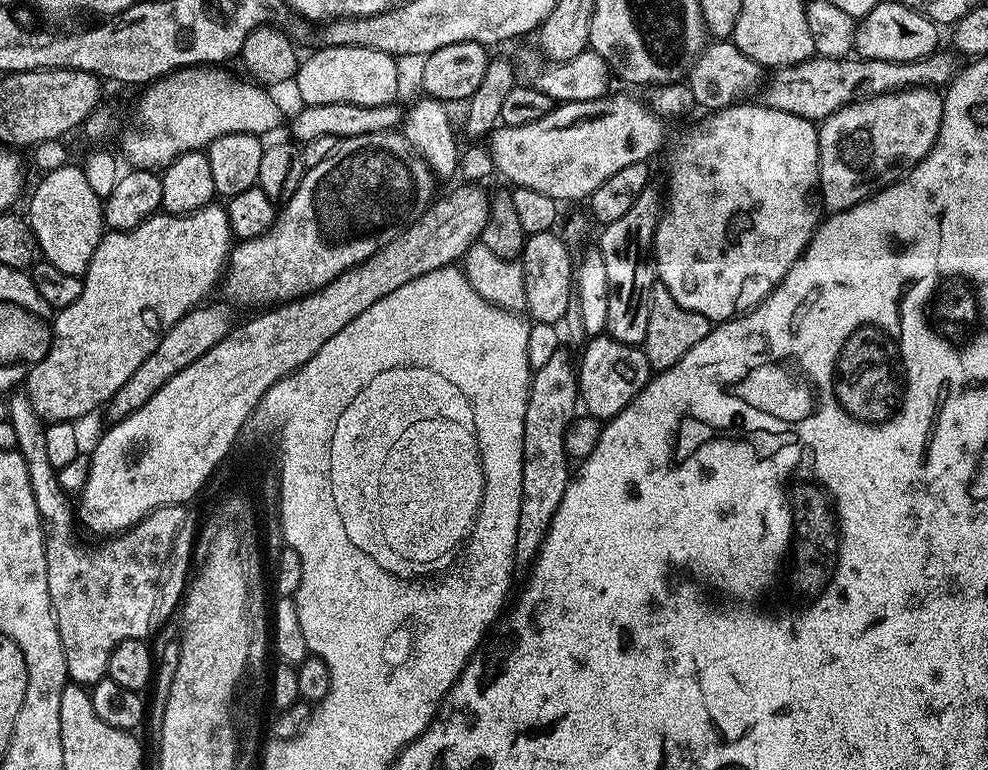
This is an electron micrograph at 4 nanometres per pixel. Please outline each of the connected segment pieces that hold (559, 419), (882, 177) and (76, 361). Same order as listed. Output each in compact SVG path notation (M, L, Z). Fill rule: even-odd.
M564 350L554 353L542 367L533 371L532 382L528 386L522 466L522 510L518 510L518 542L514 542L516 563L520 566L531 565L540 555L540 548L544 545L544 539L550 530L550 522L562 502L562 494L566 494L570 475L570 461L566 454L566 430L572 417L578 412L578 374L573 361L571 364L567 355L569 356L569 353Z
M935 87L912 88L905 89L902 92L887 92L882 96L874 96L869 100L857 100L854 104L848 104L845 108L840 108L833 116L827 116L818 128L820 133L820 183L818 185L818 191L823 207L827 209L829 213L841 212L850 206L861 204L863 200L867 200L868 197L875 194L875 192L881 192L883 188L888 187L888 185L892 184L895 180L900 180L903 176L907 176L908 171L910 171L913 166L918 162L922 162L922 158L926 158L926 154L930 154L930 150L938 138L938 130L942 126L943 109L944 97Z
M216 202L207 204L206 207L199 208L198 211L191 212L188 216L157 214L139 224L138 227L125 232L105 231L104 236L98 242L98 250L94 250L94 258L90 262L90 266L84 271L82 277L84 285L82 286L82 294L78 294L78 302L70 302L70 306L61 308L55 313L52 321L52 345L48 347L48 353L43 358L27 369L26 391L34 410L40 417L48 422L58 420L77 422L76 420L82 419L83 416L90 415L95 408L101 407L103 409L112 399L112 395L122 386L122 382L126 382L126 378L130 378L130 374L134 374L134 370L138 370L138 366L142 366L142 362L146 362L146 358L150 358L150 354L154 354L158 342L162 342L165 334L187 312L191 311L192 308L199 308L211 297L208 295L211 294L212 287L219 280L221 283L226 272L226 265L230 260L230 253L234 248L232 227L228 221L228 209L221 205L219 208L218 205L219 203Z

